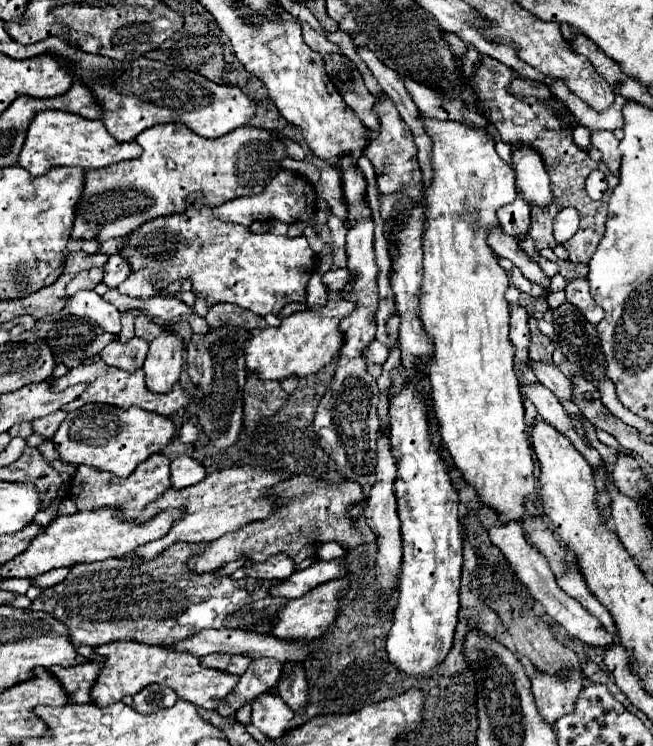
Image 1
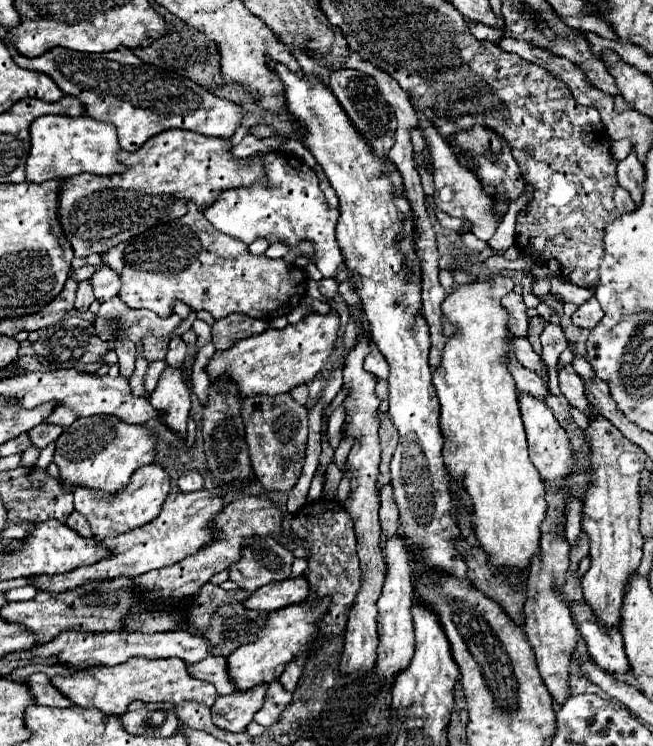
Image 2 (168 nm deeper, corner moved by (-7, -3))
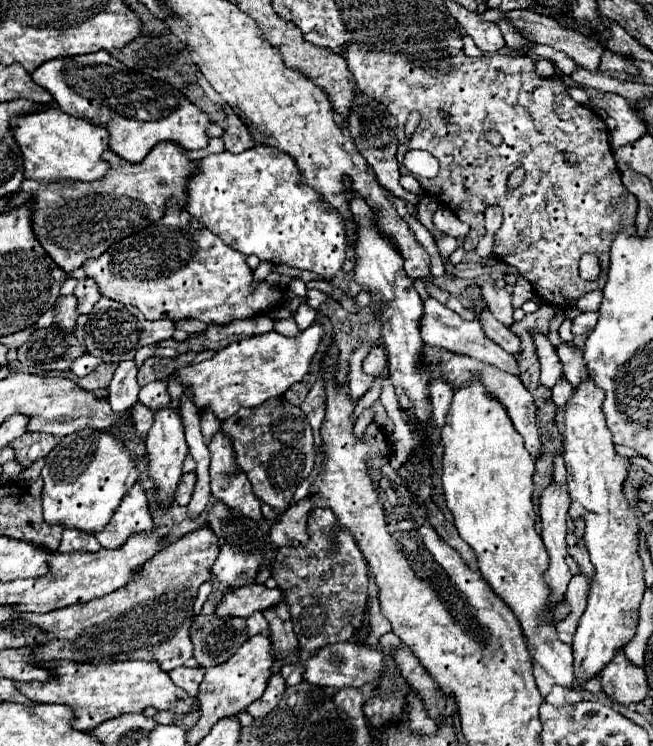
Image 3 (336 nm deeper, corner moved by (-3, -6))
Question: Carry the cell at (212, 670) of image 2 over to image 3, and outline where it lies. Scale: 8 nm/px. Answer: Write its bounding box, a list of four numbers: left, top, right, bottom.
[168,666,204,698]

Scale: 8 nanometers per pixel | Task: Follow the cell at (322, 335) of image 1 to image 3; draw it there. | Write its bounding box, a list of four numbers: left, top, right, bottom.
[174,324,322,420]

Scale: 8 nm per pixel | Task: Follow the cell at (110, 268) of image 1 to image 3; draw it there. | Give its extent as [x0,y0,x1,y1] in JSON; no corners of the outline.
[74,278,100,314]

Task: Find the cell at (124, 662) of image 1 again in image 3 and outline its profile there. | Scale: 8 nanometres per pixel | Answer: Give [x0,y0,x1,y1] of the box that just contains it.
[16,660,198,730]

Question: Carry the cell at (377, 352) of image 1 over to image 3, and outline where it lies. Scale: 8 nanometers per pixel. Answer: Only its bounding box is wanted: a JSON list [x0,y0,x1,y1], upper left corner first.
[364,346,386,376]

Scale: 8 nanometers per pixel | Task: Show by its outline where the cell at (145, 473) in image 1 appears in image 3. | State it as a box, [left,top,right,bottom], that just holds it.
[96,484,152,548]

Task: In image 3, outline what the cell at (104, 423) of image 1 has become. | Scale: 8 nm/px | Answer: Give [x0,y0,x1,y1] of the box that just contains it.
[42,428,138,534]

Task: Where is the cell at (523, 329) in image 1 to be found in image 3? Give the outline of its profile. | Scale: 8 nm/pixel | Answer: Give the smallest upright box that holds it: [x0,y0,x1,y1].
[480,280,512,326]

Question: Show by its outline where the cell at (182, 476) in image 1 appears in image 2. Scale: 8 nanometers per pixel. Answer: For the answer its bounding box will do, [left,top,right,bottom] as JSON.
[178,469,204,493]

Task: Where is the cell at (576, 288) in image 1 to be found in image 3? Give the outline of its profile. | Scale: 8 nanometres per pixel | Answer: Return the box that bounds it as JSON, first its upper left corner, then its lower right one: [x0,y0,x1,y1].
[572,312,598,336]

